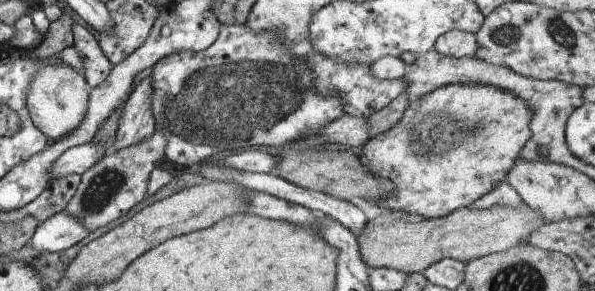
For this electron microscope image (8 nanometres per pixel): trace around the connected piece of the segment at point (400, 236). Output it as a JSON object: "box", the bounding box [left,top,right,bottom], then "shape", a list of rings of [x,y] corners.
{"box":[356,201,549,274],"shape":[[[523,201],[518,208],[497,205],[490,209],[480,209],[476,205],[460,208],[443,218],[425,220],[421,223],[409,223],[403,219],[393,221],[389,217],[379,215],[367,221],[356,241],[359,243],[360,257],[369,269],[392,268],[413,274],[423,273],[426,268],[445,258],[469,263],[482,256],[507,252],[526,243],[531,233],[547,223],[549,221]]]}

